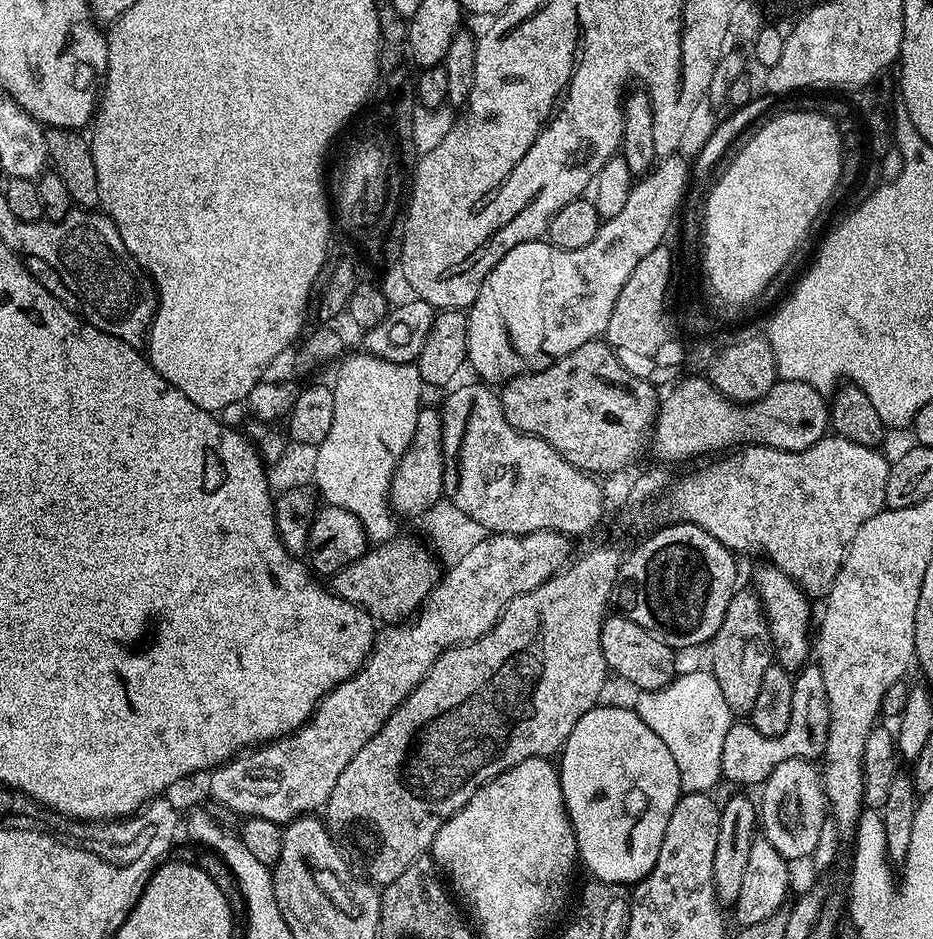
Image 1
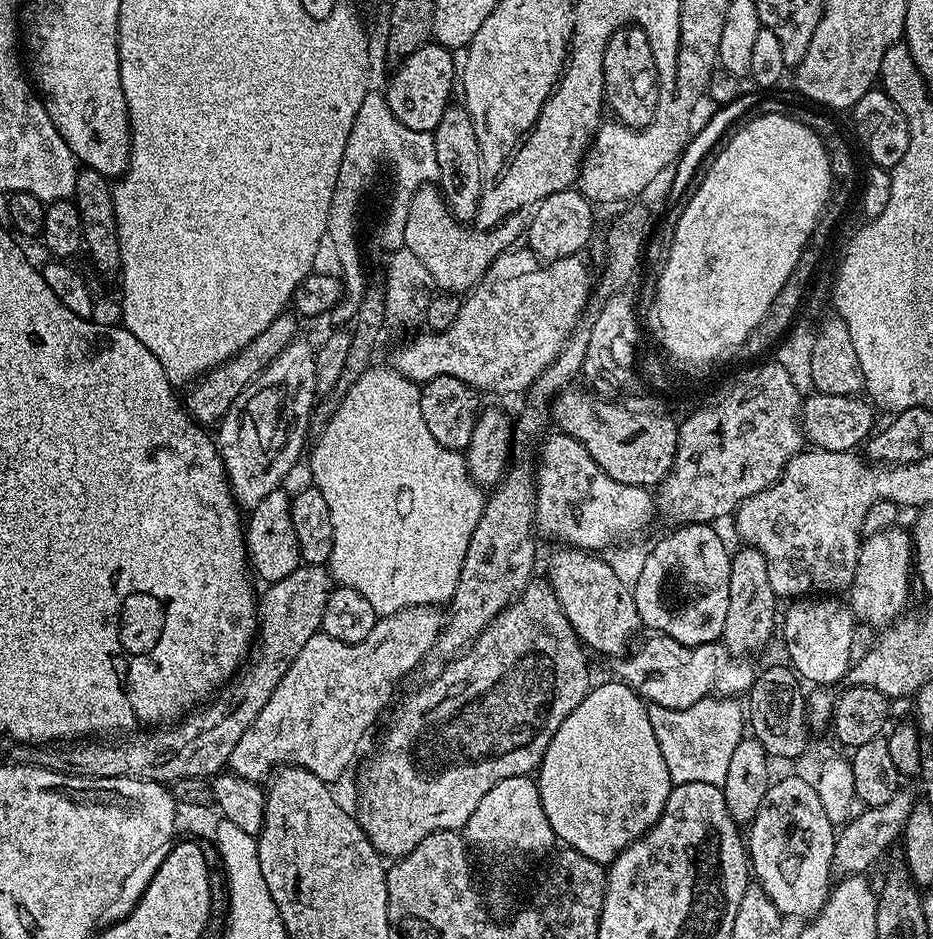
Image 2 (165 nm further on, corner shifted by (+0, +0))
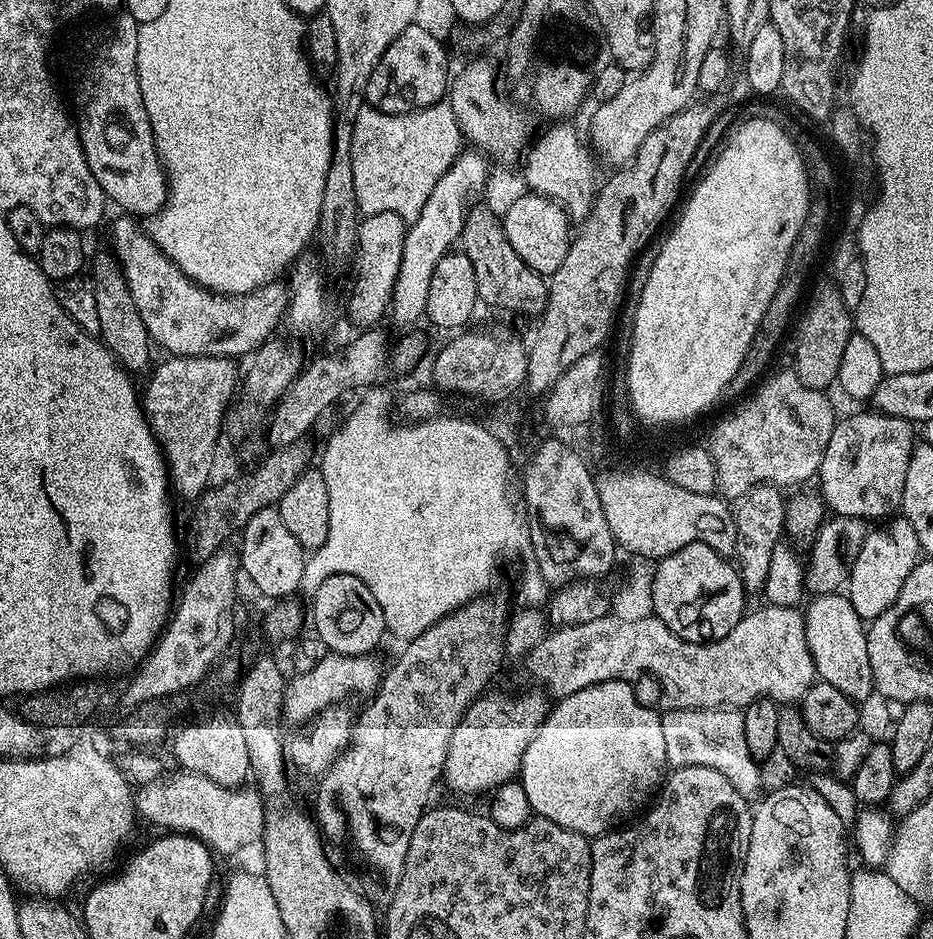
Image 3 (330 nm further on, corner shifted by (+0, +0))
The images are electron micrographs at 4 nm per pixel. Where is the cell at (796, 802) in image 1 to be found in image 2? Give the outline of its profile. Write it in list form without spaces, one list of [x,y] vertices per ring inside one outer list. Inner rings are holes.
[[[786,777],[769,787],[746,836],[746,851],[755,883],[786,918],[818,915],[834,884],[832,859],[837,829],[822,811],[813,785]]]

